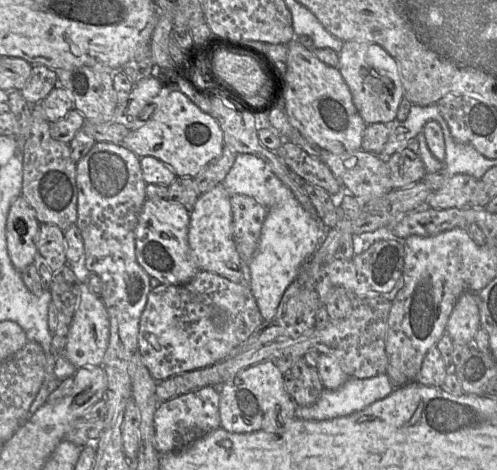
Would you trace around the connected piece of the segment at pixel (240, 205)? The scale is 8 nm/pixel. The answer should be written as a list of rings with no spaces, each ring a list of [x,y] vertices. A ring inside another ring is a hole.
[[[242,194],[231,195],[230,205],[236,251],[241,262],[248,265],[257,250],[267,210],[252,197]]]

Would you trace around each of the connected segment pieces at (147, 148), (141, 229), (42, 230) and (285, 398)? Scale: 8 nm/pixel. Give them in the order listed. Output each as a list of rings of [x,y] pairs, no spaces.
[[[172,89],[157,104],[150,118],[138,129],[130,130],[121,145],[139,158],[152,156],[169,166],[177,177],[194,178],[222,152],[223,132],[217,120],[203,112],[185,94]]]
[[[147,198],[135,228],[135,256],[138,264],[161,284],[179,285],[190,281],[199,271],[188,244],[190,212],[181,204],[166,199]]]
[[[40,224],[37,235],[37,251],[53,273],[66,265],[64,231],[52,224]]]
[[[263,361],[238,372],[219,387],[220,425],[232,433],[265,431],[283,433],[293,422],[296,404],[286,392],[284,374],[271,361]]]

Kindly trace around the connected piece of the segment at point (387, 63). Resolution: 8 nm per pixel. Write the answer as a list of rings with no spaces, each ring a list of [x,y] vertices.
[[[355,41],[343,42],[338,59],[338,71],[348,86],[352,102],[365,124],[386,124],[396,119],[403,98],[403,87],[395,60],[377,44]]]

